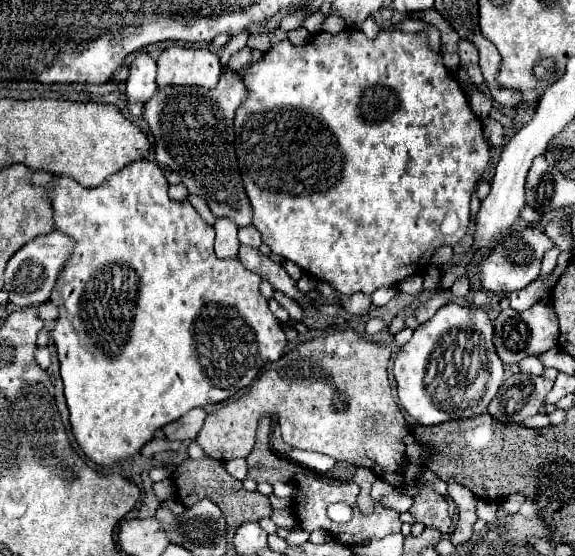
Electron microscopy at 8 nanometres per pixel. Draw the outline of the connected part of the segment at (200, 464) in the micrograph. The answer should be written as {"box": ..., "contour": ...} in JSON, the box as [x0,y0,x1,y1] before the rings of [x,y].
{"box":[172,456,272,528],"contour":[[[206,456],[198,458],[198,460],[186,458],[178,466],[178,470],[172,474],[172,482],[176,486],[178,500],[184,506],[192,506],[192,504],[196,504],[202,498],[208,498],[208,500],[216,502],[218,508],[224,512],[224,518],[226,518],[228,528],[238,528],[244,522],[258,522],[260,518],[266,518],[272,512],[272,506],[268,502],[268,496],[264,496],[260,492],[248,492],[248,490],[244,490],[242,488],[242,482],[234,480],[224,470],[224,466],[222,466],[220,460],[212,460],[212,458],[206,458]]]}

